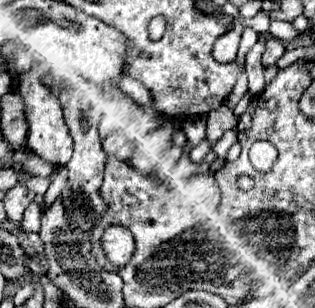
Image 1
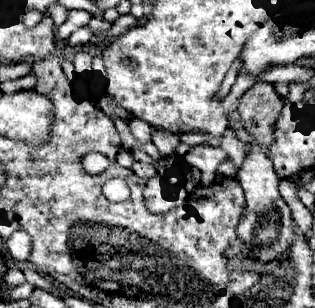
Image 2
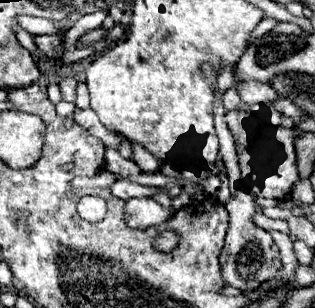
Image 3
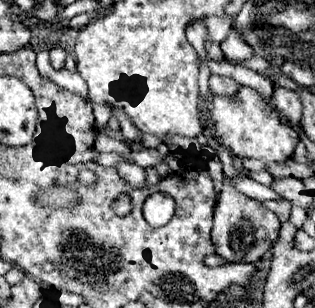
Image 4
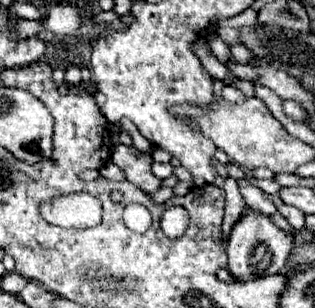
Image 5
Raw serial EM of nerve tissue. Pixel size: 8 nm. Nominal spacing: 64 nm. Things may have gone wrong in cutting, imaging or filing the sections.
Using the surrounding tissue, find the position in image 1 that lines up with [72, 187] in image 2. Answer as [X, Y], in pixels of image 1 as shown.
[282, 176]

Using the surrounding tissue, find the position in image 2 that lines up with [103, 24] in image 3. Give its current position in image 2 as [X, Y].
[117, 8]

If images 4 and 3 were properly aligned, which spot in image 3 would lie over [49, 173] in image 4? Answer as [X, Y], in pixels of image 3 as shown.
[52, 200]

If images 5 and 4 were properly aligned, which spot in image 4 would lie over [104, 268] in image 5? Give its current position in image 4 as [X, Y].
[87, 255]

